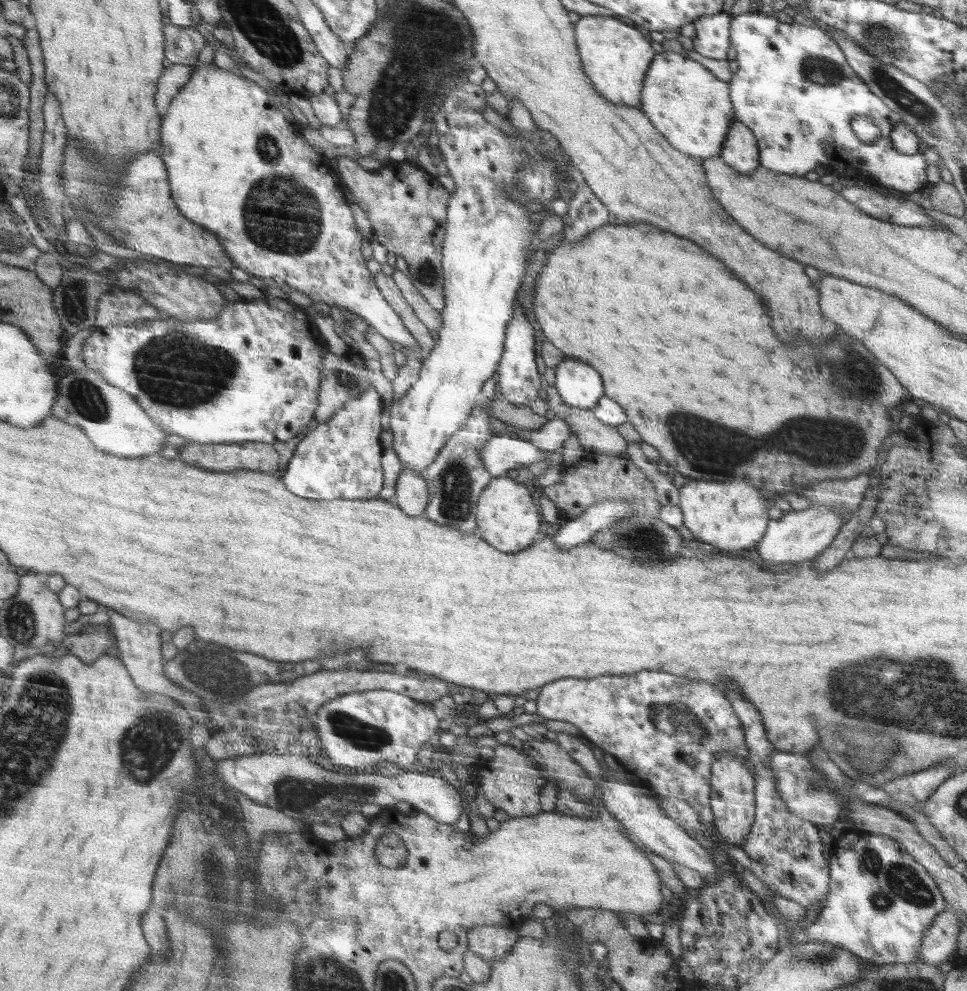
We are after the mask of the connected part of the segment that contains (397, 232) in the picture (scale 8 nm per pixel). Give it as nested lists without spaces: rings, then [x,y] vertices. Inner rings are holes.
[[[340,156],[337,160],[342,182],[372,223],[373,238],[387,251],[406,260],[412,284],[428,304],[441,313],[446,304],[441,257],[451,194],[429,172],[412,163],[393,161],[377,171],[368,172],[348,156]]]

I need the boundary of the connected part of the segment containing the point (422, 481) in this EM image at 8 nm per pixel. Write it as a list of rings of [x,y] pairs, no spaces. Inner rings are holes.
[[[402,467],[396,480],[394,500],[408,515],[422,515],[428,506],[428,482],[424,472],[414,471],[410,467]]]

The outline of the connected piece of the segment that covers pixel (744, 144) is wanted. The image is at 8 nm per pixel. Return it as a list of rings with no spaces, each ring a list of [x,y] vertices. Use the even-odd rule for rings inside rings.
[[[736,120],[732,134],[728,134],[728,146],[724,146],[720,158],[740,175],[752,175],[762,165],[758,139],[745,123]]]

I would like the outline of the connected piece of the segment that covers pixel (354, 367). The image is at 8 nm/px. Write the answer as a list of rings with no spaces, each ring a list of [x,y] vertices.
[[[328,349],[323,360],[322,388],[319,389],[319,409],[316,410],[316,420],[319,423],[330,421],[343,406],[351,400],[356,399],[374,386],[385,405],[390,405],[394,401],[394,386],[391,379],[385,375],[374,362],[356,363],[347,357],[340,357]]]

